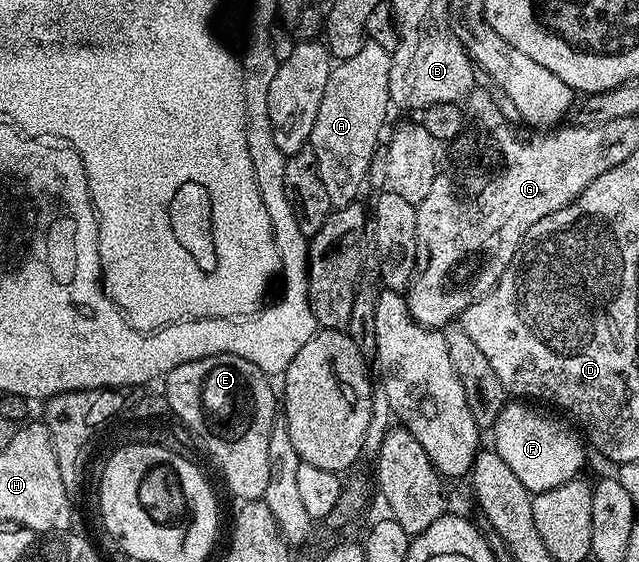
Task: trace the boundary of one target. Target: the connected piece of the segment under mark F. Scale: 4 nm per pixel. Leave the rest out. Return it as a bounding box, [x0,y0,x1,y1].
[490,401,585,493]

